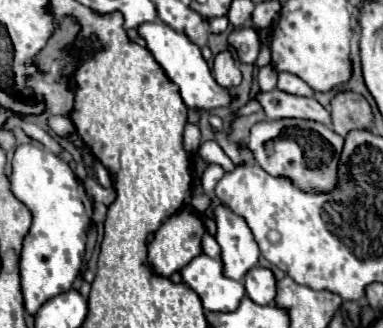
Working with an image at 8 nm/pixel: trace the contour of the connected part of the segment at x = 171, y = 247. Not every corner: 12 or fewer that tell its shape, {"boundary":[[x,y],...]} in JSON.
{"boundary":[[186,205],[148,245],[148,265],[170,277],[202,253],[204,225]]}

